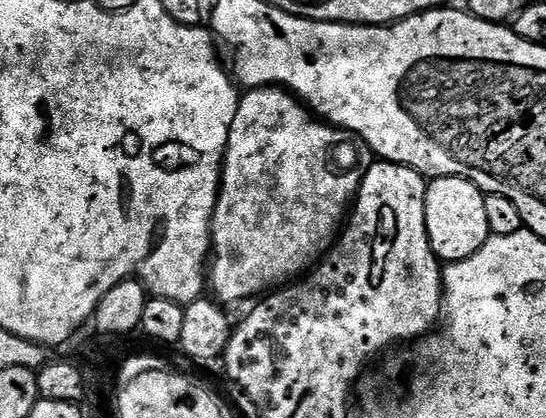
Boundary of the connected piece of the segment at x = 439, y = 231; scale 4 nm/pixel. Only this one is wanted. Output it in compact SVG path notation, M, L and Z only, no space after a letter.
M437 177L428 181L428 194L424 200L426 231L432 249L441 262L466 259L487 243L490 234L484 194L484 190L464 177Z

